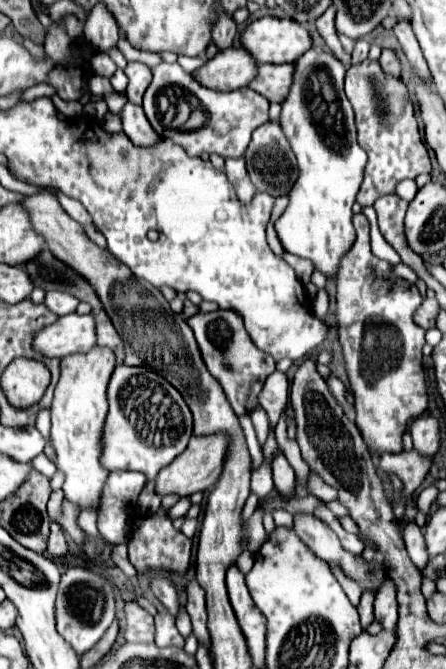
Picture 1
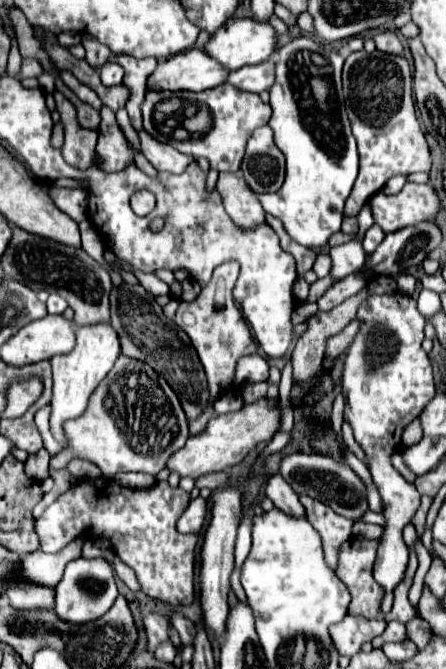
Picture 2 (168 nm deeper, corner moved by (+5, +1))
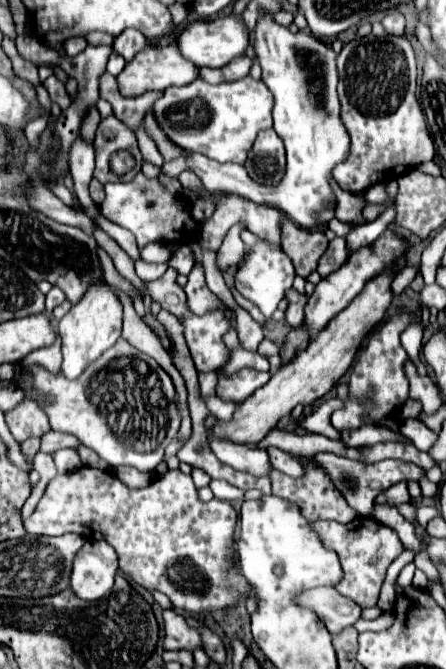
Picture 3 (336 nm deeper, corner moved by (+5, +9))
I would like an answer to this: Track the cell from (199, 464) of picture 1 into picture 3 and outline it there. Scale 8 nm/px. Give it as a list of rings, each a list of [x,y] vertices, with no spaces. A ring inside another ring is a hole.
[[[390,271],[374,277],[374,281],[370,281],[370,285],[366,285],[366,289],[362,289],[362,293],[354,297],[354,301],[344,311],[332,317],[332,321],[316,337],[312,337],[306,347],[298,349],[298,357],[294,357],[288,365],[282,365],[282,369],[272,375],[264,387],[254,391],[254,395],[250,395],[246,401],[238,403],[230,421],[214,423],[214,427],[210,429],[210,437],[206,439],[206,447],[210,447],[210,441],[214,439],[232,441],[240,445],[258,445],[284,415],[290,417],[292,409],[298,403],[312,405],[316,399],[324,397],[352,365],[356,349],[360,347],[366,333],[384,319],[384,313],[392,301],[390,283]]]

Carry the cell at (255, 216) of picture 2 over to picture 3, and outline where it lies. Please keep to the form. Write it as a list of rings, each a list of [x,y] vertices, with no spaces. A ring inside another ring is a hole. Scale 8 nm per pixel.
[[[222,193],[222,199],[220,203],[216,205],[216,211],[210,219],[206,219],[202,225],[200,225],[200,233],[198,233],[198,243],[204,247],[204,249],[210,249],[210,251],[218,251],[228,229],[232,225],[238,225],[242,223],[248,231],[252,231],[254,235],[258,235],[260,239],[266,239],[266,241],[274,241],[276,245],[280,243],[280,229],[278,229],[278,221],[280,221],[280,211],[270,207],[270,205],[258,205],[250,199],[244,199],[240,195],[234,195],[234,193]]]

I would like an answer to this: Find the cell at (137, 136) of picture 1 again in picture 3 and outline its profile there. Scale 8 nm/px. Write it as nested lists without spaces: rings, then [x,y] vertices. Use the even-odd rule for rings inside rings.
[[[270,15],[260,17],[256,25],[254,49],[262,65],[262,81],[274,95],[274,131],[286,145],[284,179],[278,185],[256,185],[242,165],[216,163],[200,153],[164,161],[162,173],[178,177],[182,171],[194,171],[212,193],[238,193],[254,203],[274,205],[302,229],[322,227],[334,217],[336,209],[336,195],[330,185],[334,179],[332,171],[350,155],[350,135],[342,123],[336,93],[336,53],[326,41],[316,39],[308,31],[292,33],[288,27],[274,23]]]

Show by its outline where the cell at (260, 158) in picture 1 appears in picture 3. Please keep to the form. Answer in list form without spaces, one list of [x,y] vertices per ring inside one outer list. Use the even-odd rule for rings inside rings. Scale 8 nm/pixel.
[[[274,129],[260,131],[244,163],[248,175],[256,183],[274,185],[284,177],[284,165],[286,157],[282,139],[276,135]]]

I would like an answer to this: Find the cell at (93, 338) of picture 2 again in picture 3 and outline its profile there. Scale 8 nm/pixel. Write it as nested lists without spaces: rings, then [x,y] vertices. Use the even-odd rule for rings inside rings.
[[[104,285],[104,289],[94,289],[82,297],[78,305],[74,305],[60,321],[58,321],[58,333],[62,337],[62,375],[68,379],[80,377],[88,365],[92,365],[106,349],[110,349],[122,335],[122,305],[110,285]]]

